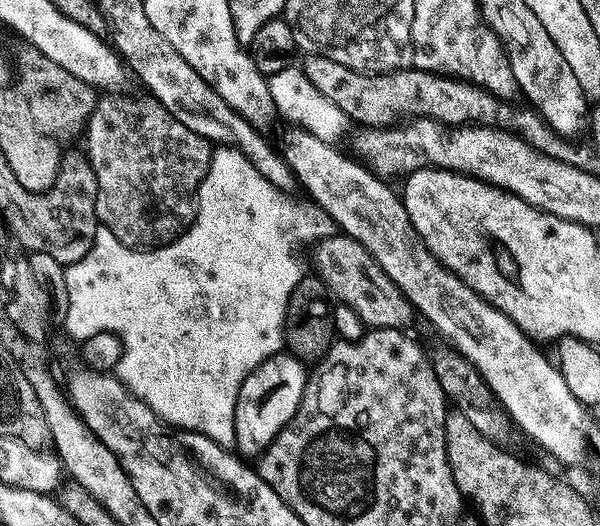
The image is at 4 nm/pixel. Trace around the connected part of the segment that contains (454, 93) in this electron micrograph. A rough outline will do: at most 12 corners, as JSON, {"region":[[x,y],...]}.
{"region":[[311,54],[303,72],[362,126],[396,111],[495,126],[533,152],[571,161],[536,108],[406,67],[367,73]]}

